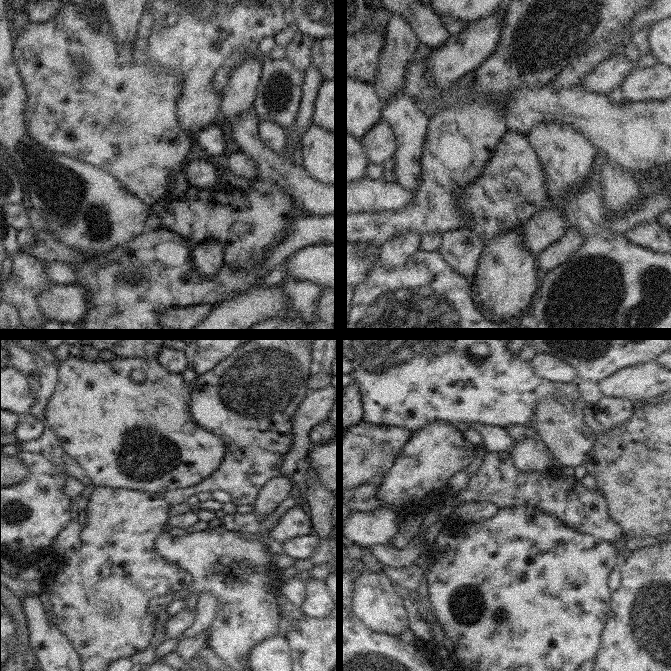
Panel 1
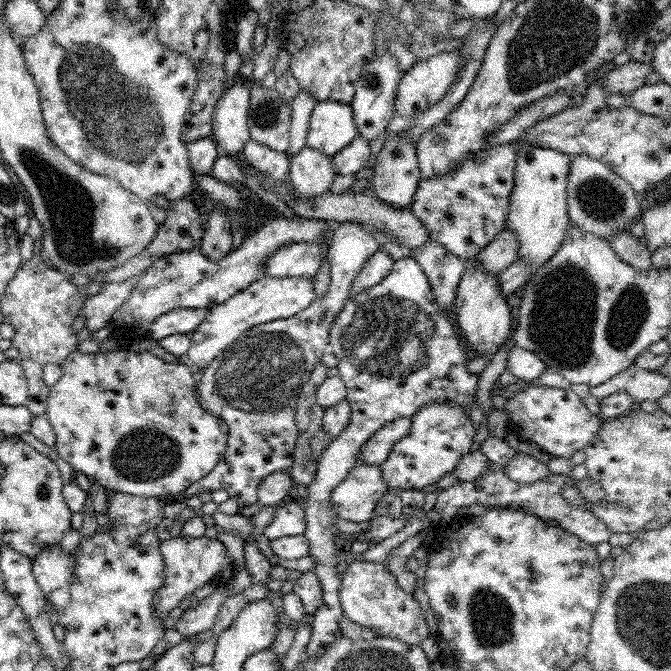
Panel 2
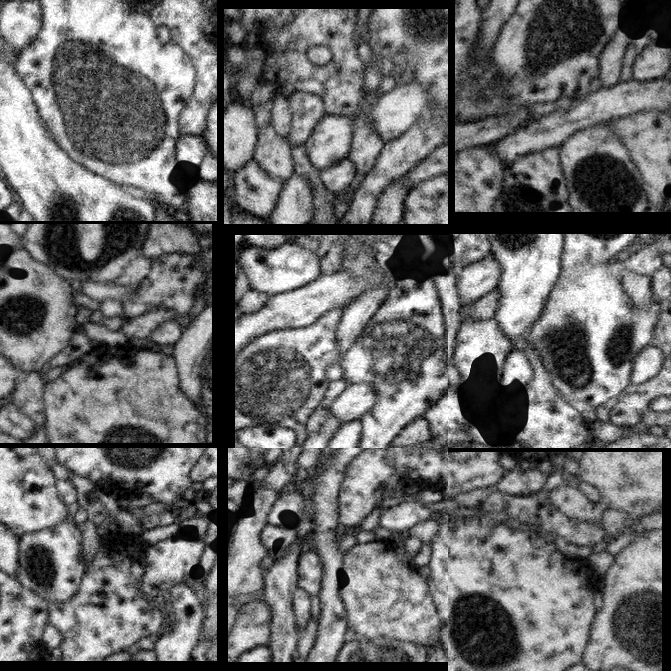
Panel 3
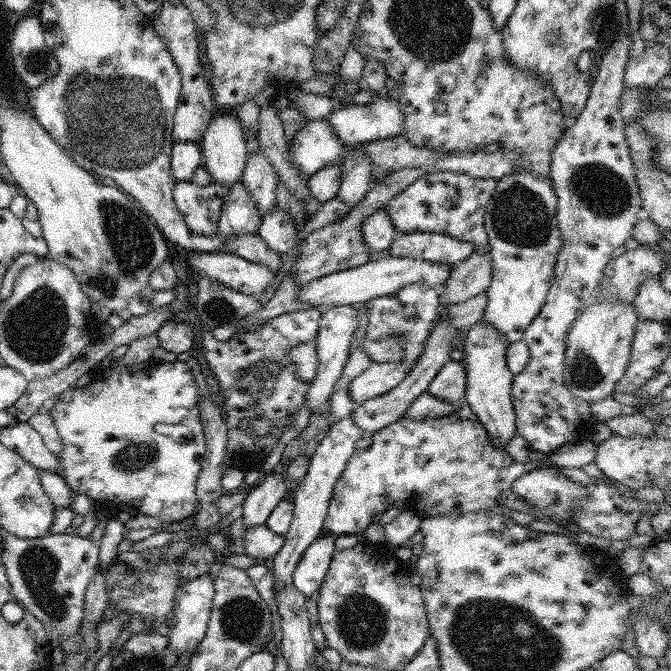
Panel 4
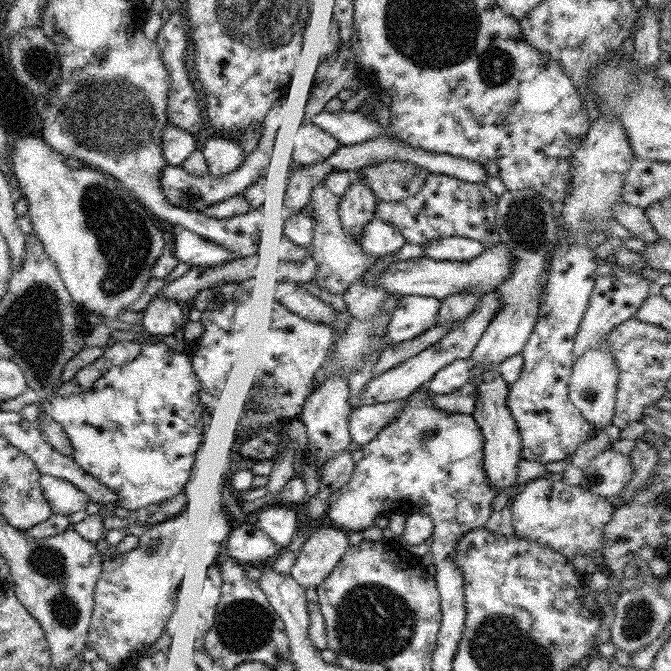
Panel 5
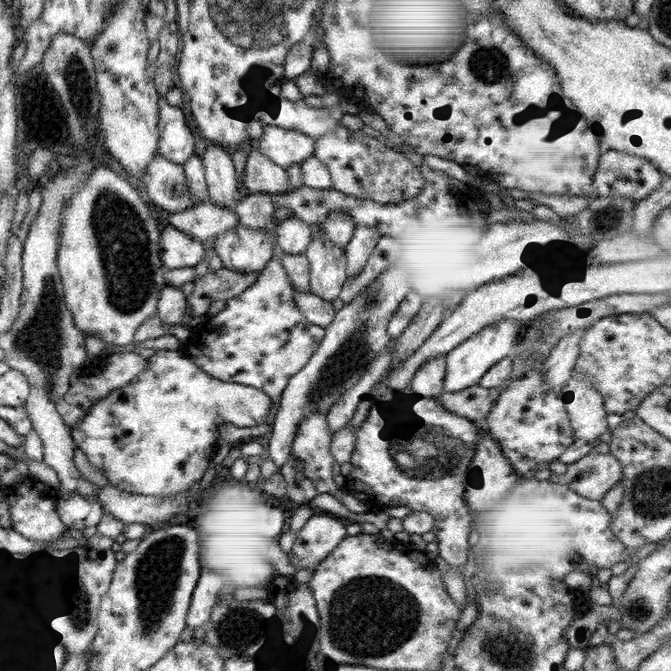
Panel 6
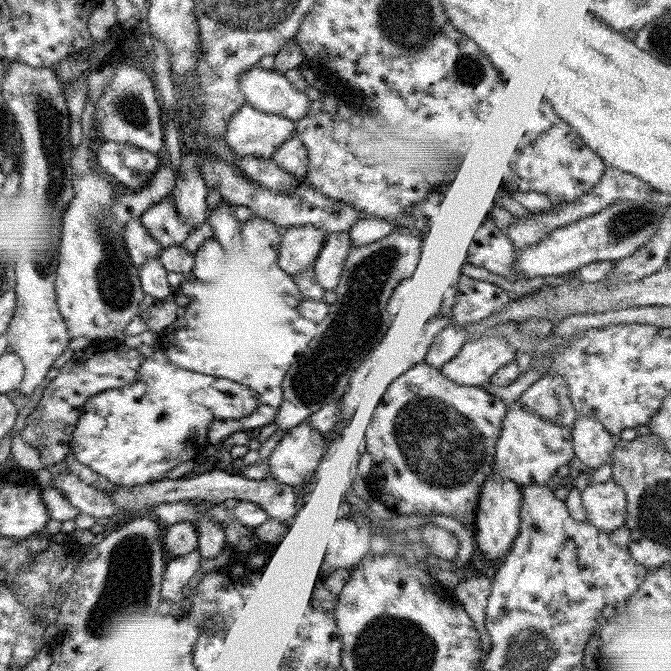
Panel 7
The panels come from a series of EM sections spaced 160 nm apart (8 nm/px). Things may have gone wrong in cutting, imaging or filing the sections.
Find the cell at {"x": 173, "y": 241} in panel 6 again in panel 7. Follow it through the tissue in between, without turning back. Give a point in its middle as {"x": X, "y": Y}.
{"x": 138, "y": 245}

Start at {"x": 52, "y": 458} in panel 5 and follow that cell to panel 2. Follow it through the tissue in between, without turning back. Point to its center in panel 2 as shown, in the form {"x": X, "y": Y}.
{"x": 13, "y": 421}

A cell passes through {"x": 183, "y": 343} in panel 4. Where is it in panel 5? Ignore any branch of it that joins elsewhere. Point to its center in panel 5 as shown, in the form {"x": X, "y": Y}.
{"x": 161, "y": 317}

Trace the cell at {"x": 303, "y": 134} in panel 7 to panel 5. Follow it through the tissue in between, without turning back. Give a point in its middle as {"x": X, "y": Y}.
{"x": 391, "y": 180}

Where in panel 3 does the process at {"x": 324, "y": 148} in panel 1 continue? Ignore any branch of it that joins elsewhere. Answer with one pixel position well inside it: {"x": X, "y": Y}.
{"x": 294, "y": 209}

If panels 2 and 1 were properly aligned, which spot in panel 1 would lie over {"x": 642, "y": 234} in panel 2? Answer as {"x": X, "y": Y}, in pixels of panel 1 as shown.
{"x": 665, "y": 229}

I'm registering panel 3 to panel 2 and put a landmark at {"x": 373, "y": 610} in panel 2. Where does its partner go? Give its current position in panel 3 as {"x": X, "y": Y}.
{"x": 377, "y": 600}

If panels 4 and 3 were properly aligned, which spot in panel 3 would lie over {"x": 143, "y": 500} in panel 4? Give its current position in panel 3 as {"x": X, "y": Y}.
{"x": 138, "y": 487}

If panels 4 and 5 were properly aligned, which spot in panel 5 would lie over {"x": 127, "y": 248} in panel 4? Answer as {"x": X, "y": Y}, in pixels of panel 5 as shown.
{"x": 120, "y": 242}

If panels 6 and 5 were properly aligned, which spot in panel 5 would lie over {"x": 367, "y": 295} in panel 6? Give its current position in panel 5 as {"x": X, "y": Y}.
{"x": 379, "y": 298}

